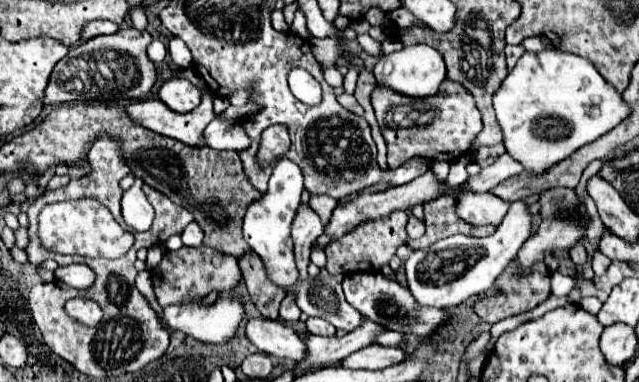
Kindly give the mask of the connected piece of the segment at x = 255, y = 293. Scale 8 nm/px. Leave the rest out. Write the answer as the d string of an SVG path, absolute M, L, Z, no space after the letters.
M247 251L243 257L239 257L239 267L243 273L243 279L247 283L251 301L255 303L261 317L277 319L279 317L279 305L285 297L283 289L273 285L265 273L263 261L253 253Z

